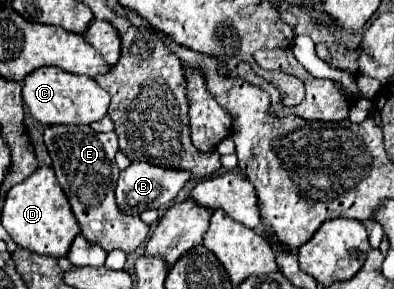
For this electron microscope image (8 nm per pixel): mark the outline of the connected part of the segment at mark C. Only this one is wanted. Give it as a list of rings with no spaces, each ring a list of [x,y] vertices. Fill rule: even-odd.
[[[42,67],[32,71],[24,79],[22,99],[24,105],[30,109],[32,117],[44,125],[94,123],[106,115],[110,105],[110,95],[94,79],[72,75],[58,67]]]

